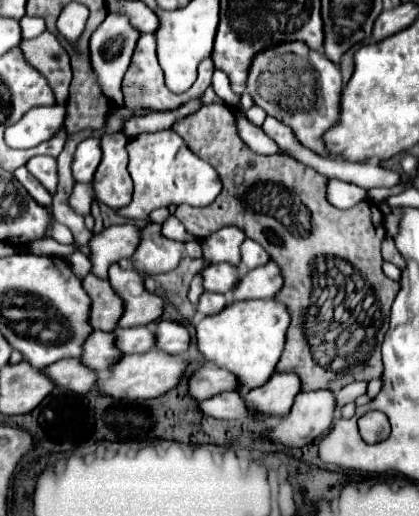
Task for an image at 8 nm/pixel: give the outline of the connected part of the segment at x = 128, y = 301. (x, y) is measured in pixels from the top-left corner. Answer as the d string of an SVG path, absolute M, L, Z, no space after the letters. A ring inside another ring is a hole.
M119 263L109 267L109 281L113 289L125 299L125 315L121 317L119 327L141 327L157 321L163 315L163 299L143 285L143 275L137 271L121 269Z

